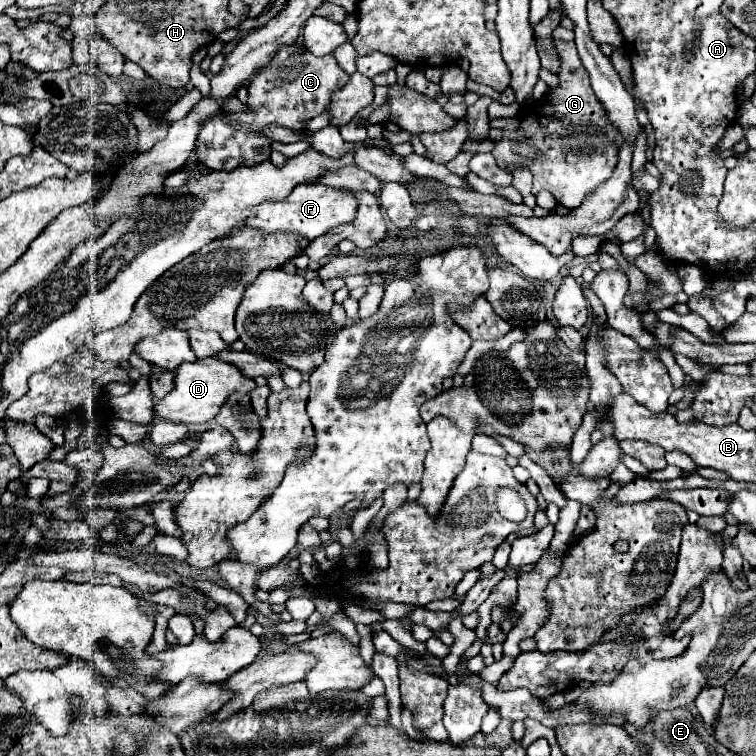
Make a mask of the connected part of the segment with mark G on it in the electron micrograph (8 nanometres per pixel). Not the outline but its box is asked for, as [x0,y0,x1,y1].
[493,41,623,209]

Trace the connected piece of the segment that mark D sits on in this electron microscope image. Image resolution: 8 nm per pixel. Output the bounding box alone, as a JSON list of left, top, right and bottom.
[155,357,255,425]

